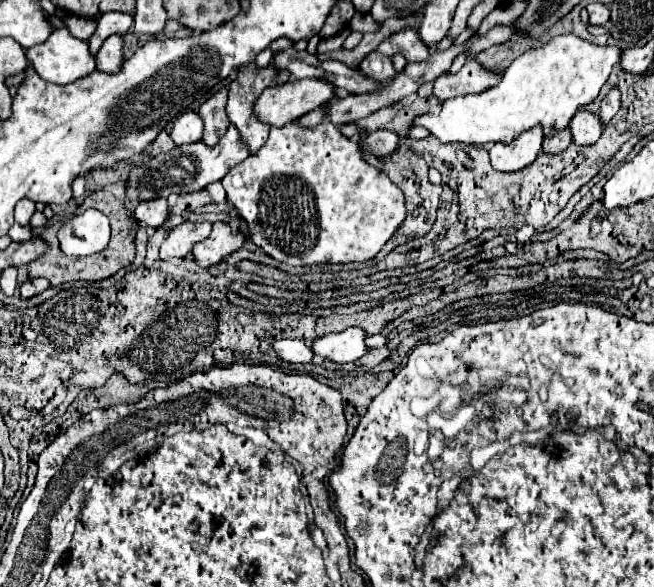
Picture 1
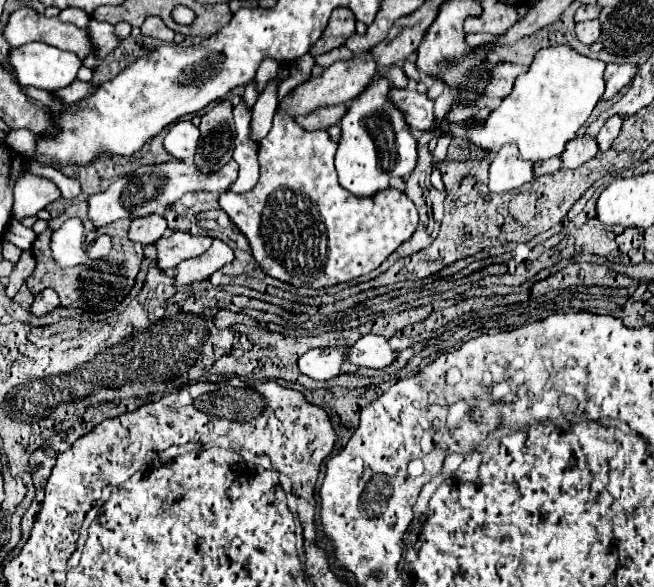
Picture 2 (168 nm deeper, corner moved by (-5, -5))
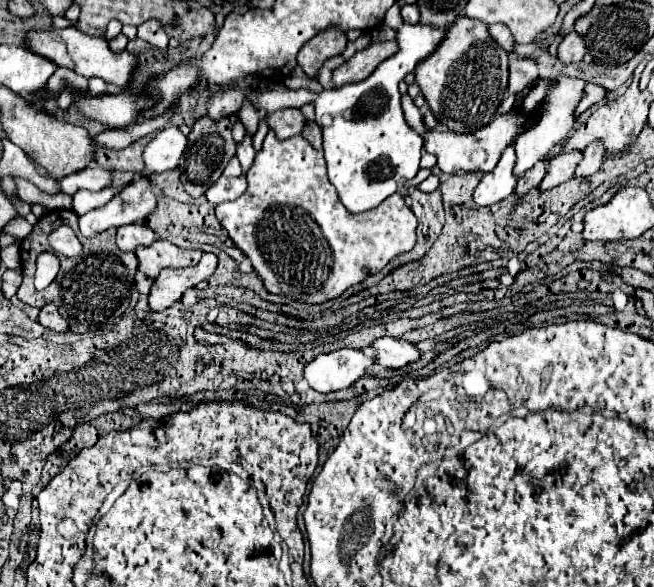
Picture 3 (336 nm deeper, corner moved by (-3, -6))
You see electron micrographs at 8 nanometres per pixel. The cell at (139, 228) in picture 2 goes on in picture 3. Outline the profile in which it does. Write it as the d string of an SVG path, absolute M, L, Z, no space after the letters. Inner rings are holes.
M130 224L116 230L116 246L124 252L136 250L138 246L150 246L154 240L154 232L144 224Z

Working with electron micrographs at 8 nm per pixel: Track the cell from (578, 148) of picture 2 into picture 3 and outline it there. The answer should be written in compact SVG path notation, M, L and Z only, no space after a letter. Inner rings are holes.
M568 152L558 154L548 162L548 172L540 184L540 190L550 190L566 180L572 178L574 168L578 166L578 160L582 160L582 152Z

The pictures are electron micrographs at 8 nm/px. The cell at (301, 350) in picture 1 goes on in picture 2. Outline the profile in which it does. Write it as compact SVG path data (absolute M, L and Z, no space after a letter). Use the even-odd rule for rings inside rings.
M332 347L310 349L298 359L298 369L312 379L326 381L340 373L342 361L344 361L344 353L340 349L332 349Z

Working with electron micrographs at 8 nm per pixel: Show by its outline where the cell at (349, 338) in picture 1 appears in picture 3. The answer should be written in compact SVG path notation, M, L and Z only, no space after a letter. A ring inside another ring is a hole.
M378 338L372 346L376 350L376 362L384 368L402 368L406 364L418 362L420 358L416 344L402 338Z

